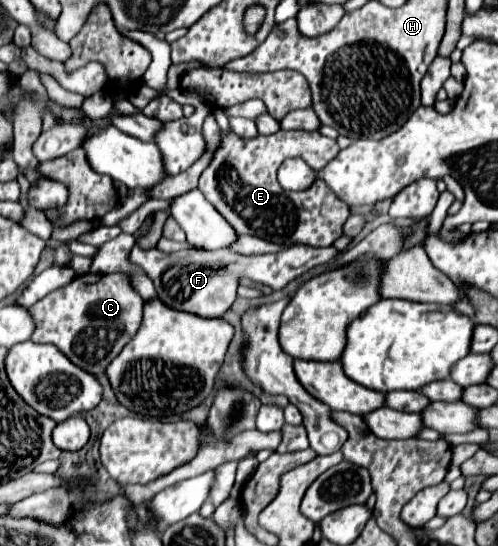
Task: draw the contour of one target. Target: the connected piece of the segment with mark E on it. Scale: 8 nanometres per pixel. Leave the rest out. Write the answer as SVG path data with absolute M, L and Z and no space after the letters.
M277 131L269 137L257 135L255 139L223 133L217 155L199 179L199 191L239 235L255 235L281 245L303 243L329 247L341 237L341 227L349 217L349 207L333 197L333 191L329 191L321 179L315 179L311 187L299 193L283 189L277 181L277 169L285 159L301 157L317 173L337 155L337 151L339 147L335 139L323 137L317 131Z

